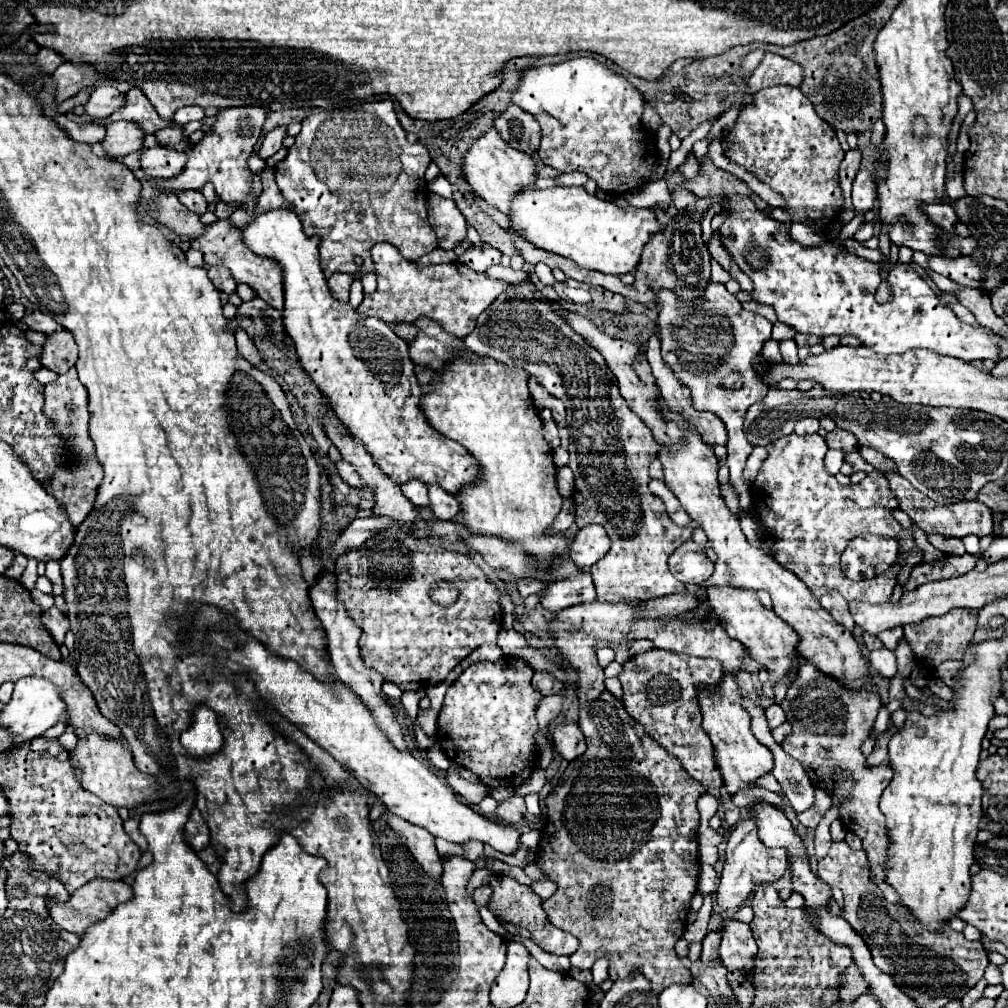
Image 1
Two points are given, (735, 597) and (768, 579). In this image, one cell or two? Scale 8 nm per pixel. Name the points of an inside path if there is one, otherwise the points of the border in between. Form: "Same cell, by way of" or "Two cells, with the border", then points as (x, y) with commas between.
Two cells, with the border (706, 599), (707, 589), (710, 586), (713, 586), (714, 584), (727, 584), (730, 586), (746, 587), (747, 589), (754, 589), (757, 591)

